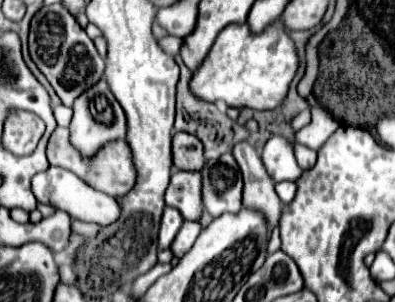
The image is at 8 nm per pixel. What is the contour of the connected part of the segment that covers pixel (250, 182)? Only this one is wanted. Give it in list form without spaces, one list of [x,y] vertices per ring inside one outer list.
[[[240,141],[238,145],[234,145],[234,157],[240,165],[242,179],[244,179],[242,205],[248,209],[262,211],[272,229],[280,219],[282,201],[274,191],[274,181],[268,175],[260,153],[248,141]]]

